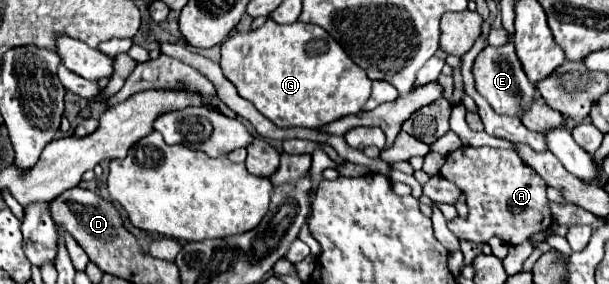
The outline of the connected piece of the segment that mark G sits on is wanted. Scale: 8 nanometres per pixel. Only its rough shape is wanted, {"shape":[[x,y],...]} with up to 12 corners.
{"shape":[[317,25],[237,33],[219,61],[277,127],[359,113],[371,79]]}

